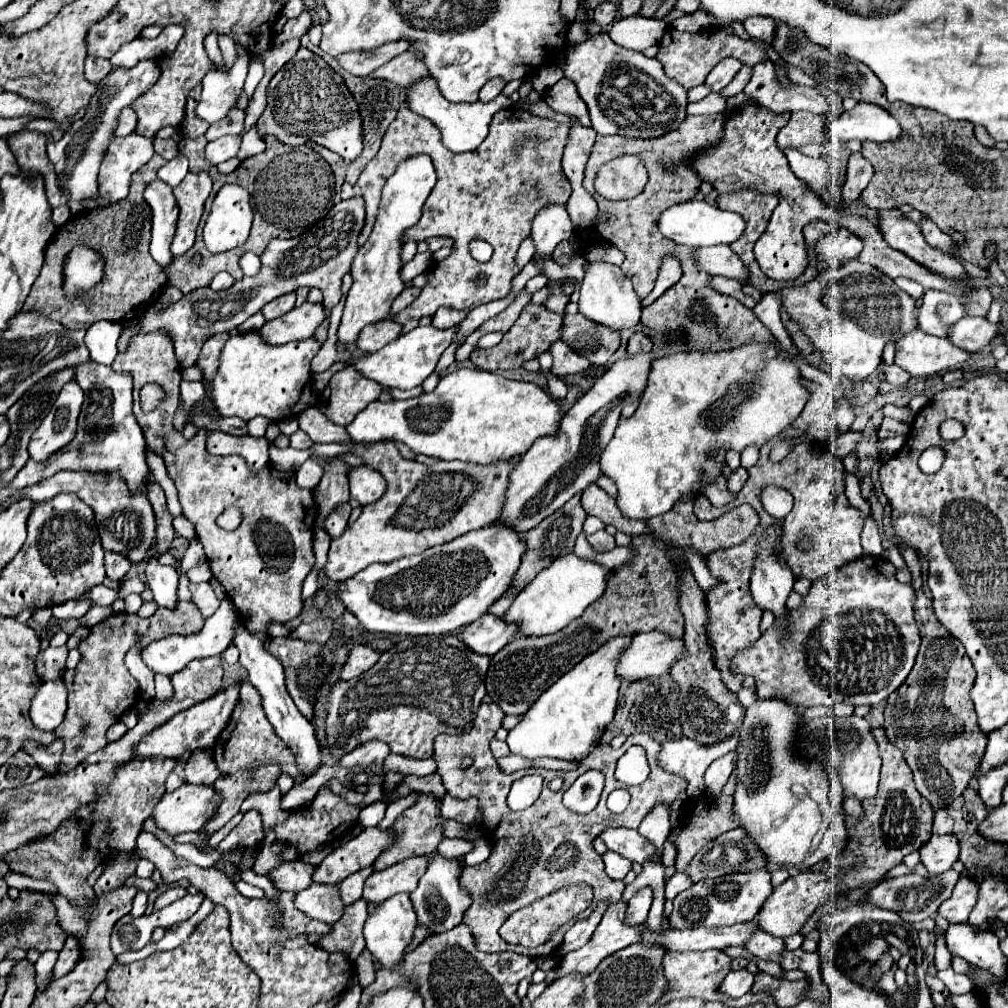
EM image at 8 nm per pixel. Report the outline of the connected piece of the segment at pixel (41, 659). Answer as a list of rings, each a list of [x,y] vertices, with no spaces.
[[[67,645],[63,647],[49,647],[45,651],[41,651],[35,659],[35,667],[37,667],[37,675],[43,681],[53,681],[63,677],[65,673],[65,661],[67,661],[69,649]]]

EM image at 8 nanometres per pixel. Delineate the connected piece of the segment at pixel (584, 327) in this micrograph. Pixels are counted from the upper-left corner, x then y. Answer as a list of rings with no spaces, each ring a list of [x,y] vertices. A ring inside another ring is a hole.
[[[581,313],[565,315],[563,341],[567,341],[573,347],[573,351],[587,357],[593,365],[605,365],[609,357],[619,349],[617,331],[593,323]]]

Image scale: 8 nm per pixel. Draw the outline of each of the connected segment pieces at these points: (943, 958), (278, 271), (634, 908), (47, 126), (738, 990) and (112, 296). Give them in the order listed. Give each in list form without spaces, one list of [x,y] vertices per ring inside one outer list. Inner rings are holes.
[[[944,933],[937,935],[935,947],[937,947],[937,953],[935,953],[935,965],[937,965],[937,969],[951,967],[951,953],[949,953],[946,947]]]
[[[351,197],[337,203],[331,211],[315,223],[309,231],[291,239],[271,239],[261,255],[261,269],[253,277],[243,277],[235,281],[225,291],[213,291],[211,287],[195,289],[183,295],[181,301],[173,303],[169,309],[155,313],[147,311],[141,321],[135,323],[135,333],[149,333],[165,329],[175,339],[175,357],[181,367],[191,367],[197,361],[201,345],[207,337],[237,329],[247,317],[255,315],[269,301],[297,291],[299,287],[317,287],[323,293],[323,305],[333,309],[341,301],[341,279],[351,269],[357,255],[357,235],[365,221],[365,201],[361,197]]]
[[[643,887],[639,889],[631,899],[629,899],[629,905],[627,905],[627,911],[625,911],[625,923],[627,925],[643,925],[647,923],[647,913],[649,913],[649,907],[651,907],[651,901],[653,901],[653,893],[649,887]]]
[[[44,118],[32,120],[27,124],[26,127],[26,129],[37,130],[45,133],[46,135],[51,134],[55,128],[57,128],[57,125],[54,121]]]
[[[743,969],[743,971],[731,971],[731,973],[727,973],[727,977],[723,979],[719,989],[725,995],[729,995],[729,997],[741,997],[741,995],[749,993],[751,981],[753,981],[753,977],[751,977],[751,973],[747,969]]]
[[[161,155],[133,173],[129,197],[121,203],[109,205],[105,209],[93,209],[93,217],[83,217],[83,213],[71,217],[63,227],[59,227],[47,247],[43,269],[33,283],[33,293],[29,293],[23,311],[39,311],[45,317],[59,321],[67,329],[89,329],[95,321],[129,321],[141,317],[149,307],[153,307],[167,285],[167,275],[151,259],[149,241],[151,241],[151,209],[143,201],[145,187],[157,177],[157,169],[167,161]],[[77,243],[99,251],[105,259],[103,279],[91,289],[85,291],[79,299],[67,299],[63,295],[63,263]]]

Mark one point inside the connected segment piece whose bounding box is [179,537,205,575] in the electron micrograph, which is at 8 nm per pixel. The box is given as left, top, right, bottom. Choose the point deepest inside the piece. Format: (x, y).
(194, 555)

